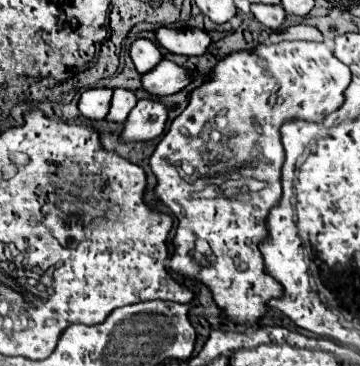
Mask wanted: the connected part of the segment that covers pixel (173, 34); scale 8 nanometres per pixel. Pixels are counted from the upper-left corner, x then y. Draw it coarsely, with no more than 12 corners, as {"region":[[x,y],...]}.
{"region":[[198,28],[154,30],[162,48],[172,54],[200,56],[210,36]]}

